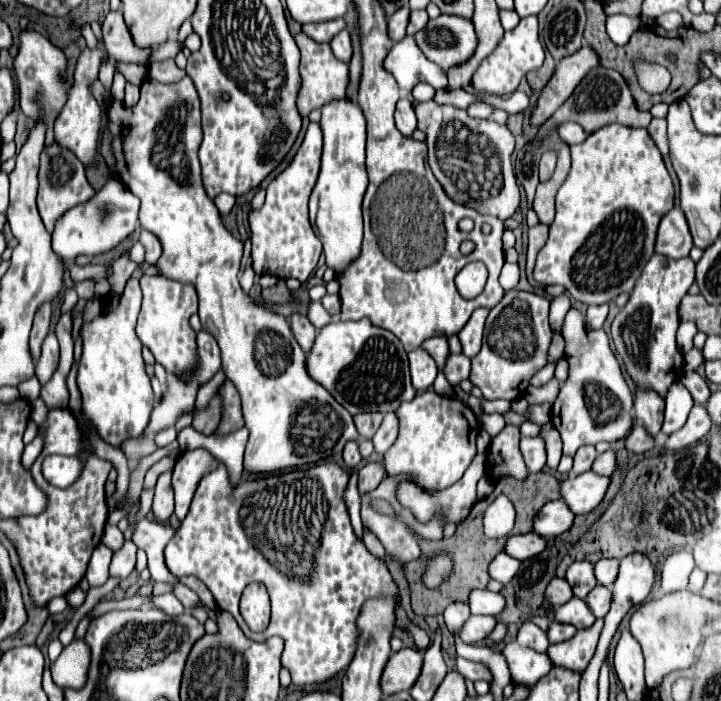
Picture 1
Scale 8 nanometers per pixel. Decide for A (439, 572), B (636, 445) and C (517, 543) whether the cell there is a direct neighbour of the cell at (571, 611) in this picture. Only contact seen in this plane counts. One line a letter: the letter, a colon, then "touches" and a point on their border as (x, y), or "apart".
A: apart
B: apart
C: apart

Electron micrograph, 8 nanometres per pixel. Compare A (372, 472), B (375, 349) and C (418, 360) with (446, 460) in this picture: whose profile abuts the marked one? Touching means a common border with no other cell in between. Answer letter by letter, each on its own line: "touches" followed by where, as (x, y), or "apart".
A: touches (384, 467)
B: touches (405, 401)
C: touches (425, 390)

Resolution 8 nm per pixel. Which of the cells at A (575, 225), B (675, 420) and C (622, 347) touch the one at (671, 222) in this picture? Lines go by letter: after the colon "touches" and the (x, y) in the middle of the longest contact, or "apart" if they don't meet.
A: touches (658, 227)
B: apart
C: touches (670, 257)

